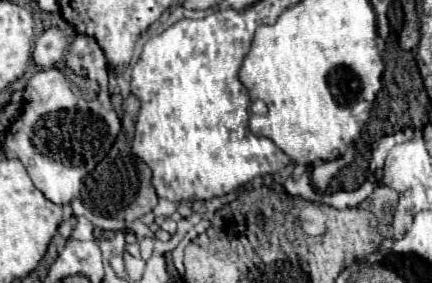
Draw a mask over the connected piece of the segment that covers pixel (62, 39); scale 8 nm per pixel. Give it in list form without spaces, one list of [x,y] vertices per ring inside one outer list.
[[[50,27],[46,29],[34,45],[34,63],[40,67],[54,67],[66,53],[68,49],[68,39],[64,35],[64,31],[60,31],[58,27]]]

